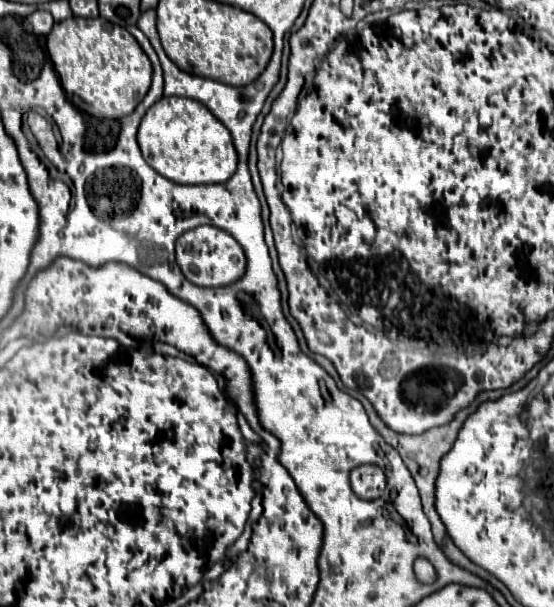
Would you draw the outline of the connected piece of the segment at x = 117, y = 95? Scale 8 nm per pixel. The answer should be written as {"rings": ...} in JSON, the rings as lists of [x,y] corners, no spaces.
{"rings":[[[69,17],[55,23],[47,35],[47,51],[65,93],[71,99],[83,99],[71,103],[97,119],[121,119],[133,113],[149,91],[153,75],[149,57],[125,27],[111,25],[103,17]]]}

